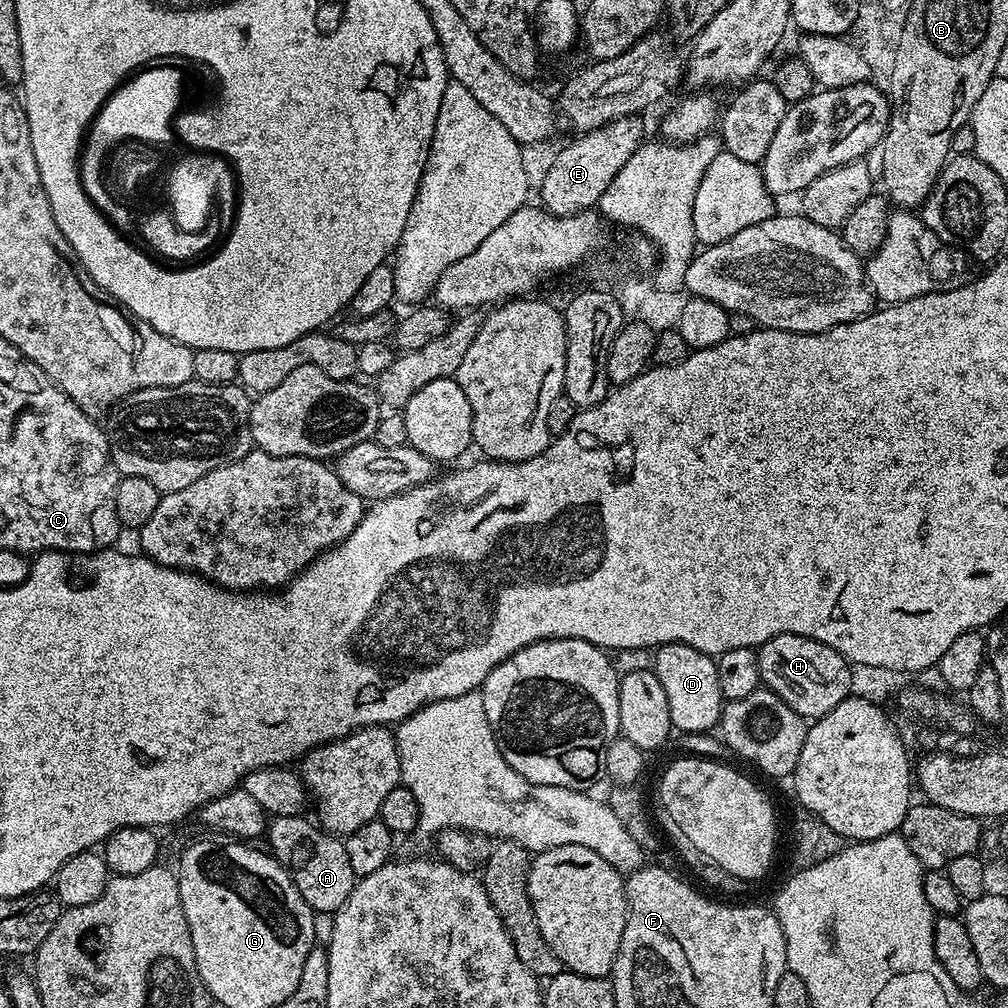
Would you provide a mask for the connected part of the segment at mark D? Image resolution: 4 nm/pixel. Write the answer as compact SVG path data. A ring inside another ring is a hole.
M662 644L655 649L654 671L662 690L666 690L666 702L670 702L670 718L673 729L679 732L708 732L717 727L725 698L718 686L718 670L713 657L694 650L685 644Z

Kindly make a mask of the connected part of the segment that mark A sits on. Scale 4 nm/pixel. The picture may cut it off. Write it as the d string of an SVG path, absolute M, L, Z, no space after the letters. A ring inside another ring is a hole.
M304 814L275 817L266 829L267 847L276 861L286 869L298 894L302 894L313 912L335 914L340 911L346 898L350 898L358 878L350 866L343 839L325 832L319 823L311 819L308 821L306 817Z

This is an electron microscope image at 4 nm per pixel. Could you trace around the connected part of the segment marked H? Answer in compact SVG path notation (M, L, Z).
M778 634L758 649L760 679L790 710L805 718L819 718L830 714L838 702L848 699L851 693L853 665L838 650L798 634Z

